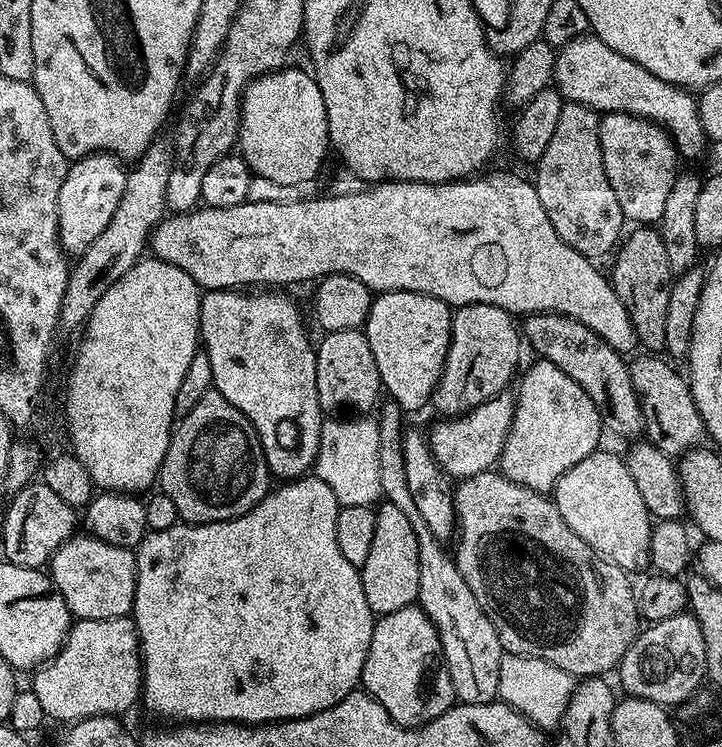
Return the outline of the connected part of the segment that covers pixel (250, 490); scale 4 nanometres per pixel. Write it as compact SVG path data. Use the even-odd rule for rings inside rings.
M210 390L194 406L194 410L183 413L172 429L170 446L160 467L158 477L159 491L174 501L180 520L189 524L209 524L219 520L233 520L250 511L259 500L270 491L270 473L264 451L260 445L254 426L222 394Z

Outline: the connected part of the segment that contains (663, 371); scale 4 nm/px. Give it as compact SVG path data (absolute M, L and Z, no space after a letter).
M656 354L643 355L637 355L637 360L633 359L630 367L634 390L640 395L647 443L662 450L662 454L679 458L691 448L697 447L703 441L700 439L706 436L702 414L698 412L692 397L692 385L667 364L667 359Z

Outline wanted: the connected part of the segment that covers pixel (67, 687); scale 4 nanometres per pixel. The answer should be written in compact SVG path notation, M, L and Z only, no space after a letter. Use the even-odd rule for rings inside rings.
M131 615L119 616L118 618L98 618L97 620L76 620L68 630L68 637L64 640L64 645L60 648L60 653L53 656L47 664L40 665L35 669L30 689L38 696L39 705L42 706L45 717L51 720L64 720L63 722L75 722L77 720L89 720L95 716L115 716L119 717L120 712L127 708L132 708L142 696L142 685L144 682L144 665L140 658L140 635L136 633L136 621Z

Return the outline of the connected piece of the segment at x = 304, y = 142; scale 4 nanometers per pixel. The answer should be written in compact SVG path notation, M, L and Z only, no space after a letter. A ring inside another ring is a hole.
M293 66L285 67L279 72L267 72L264 76L259 76L257 80L249 80L244 87L244 97L240 99L240 135L238 137L238 152L243 156L248 167L252 169L257 177L269 180L272 184L304 184L307 180L312 180L320 172L320 167L324 164L324 155L330 152L330 141L328 139L328 119L326 118L326 102L322 102L322 90L318 90L316 77L307 71L299 72Z

